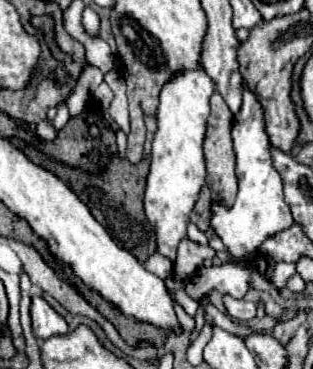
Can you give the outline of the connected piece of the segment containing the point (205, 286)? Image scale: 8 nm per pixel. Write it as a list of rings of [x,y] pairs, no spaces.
[[[224,263],[220,267],[210,267],[210,269],[200,269],[196,277],[192,277],[186,283],[186,293],[200,301],[202,295],[210,293],[216,289],[220,295],[230,295],[234,299],[242,299],[248,291],[248,279],[250,279],[250,269],[242,269],[232,263]]]

